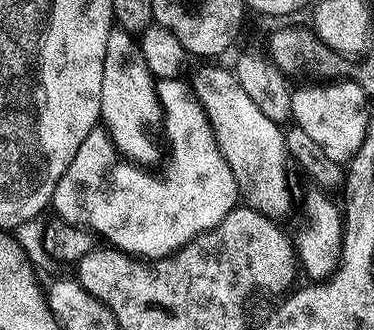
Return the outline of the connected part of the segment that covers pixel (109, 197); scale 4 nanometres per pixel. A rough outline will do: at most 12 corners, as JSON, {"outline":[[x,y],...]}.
{"outline":[[180,77],[157,80],[160,173],[82,139],[55,216],[137,259],[168,257],[240,197]]}

